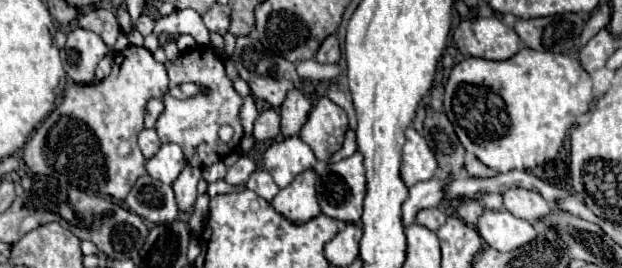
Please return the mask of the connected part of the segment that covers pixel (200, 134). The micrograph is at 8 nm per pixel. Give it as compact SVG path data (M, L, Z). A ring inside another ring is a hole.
M198 46L190 52L182 52L176 60L168 62L166 66L168 66L168 76L170 76L172 86L182 84L182 82L198 82L210 90L210 96L176 100L170 94L164 94L164 98L162 98L164 112L160 114L160 118L156 122L156 132L158 132L160 140L178 144L184 152L184 158L194 168L206 168L206 166L222 160L222 156L228 156L230 152L234 152L244 134L244 128L240 122L240 110L244 104L244 98L232 88L226 72L224 72L222 60L210 48ZM222 124L230 124L234 128L234 136L230 142L222 142L218 138L218 128Z

